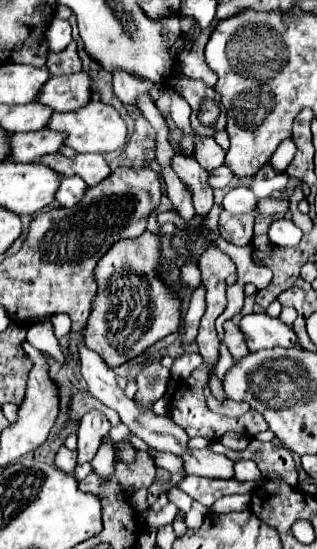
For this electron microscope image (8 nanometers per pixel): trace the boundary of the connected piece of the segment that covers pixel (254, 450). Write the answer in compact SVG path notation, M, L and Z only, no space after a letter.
M250 439L250 445L244 451L226 449L220 443L214 443L210 449L226 455L232 461L252 459L252 461L256 461L258 469L262 471L263 478L273 479L278 476L281 479L286 479L286 483L292 485L292 487L298 486L298 473L295 469L292 453L288 449L284 449L282 445L262 443L258 439Z

